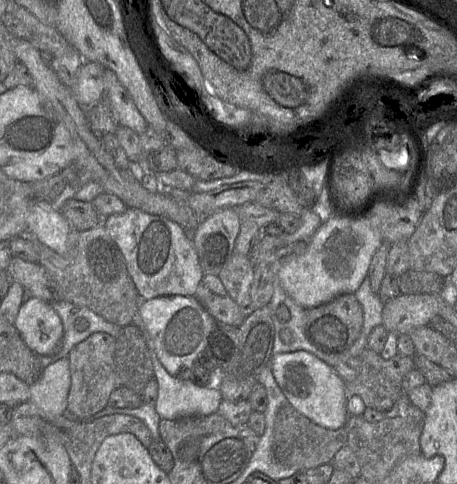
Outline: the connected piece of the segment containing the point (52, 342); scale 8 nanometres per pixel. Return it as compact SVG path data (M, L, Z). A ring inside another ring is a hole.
M27 297L13 325L35 354L48 356L58 353L64 331L61 319L50 302Z

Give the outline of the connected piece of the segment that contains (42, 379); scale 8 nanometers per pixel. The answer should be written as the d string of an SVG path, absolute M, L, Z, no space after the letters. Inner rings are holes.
M64 357L42 369L40 377L30 385L29 401L49 415L63 415L70 384L69 359Z

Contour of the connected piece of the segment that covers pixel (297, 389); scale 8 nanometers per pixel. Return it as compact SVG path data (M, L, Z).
M296 351L273 355L270 368L284 396L298 412L330 430L345 426L348 420L345 381L333 367L308 352Z

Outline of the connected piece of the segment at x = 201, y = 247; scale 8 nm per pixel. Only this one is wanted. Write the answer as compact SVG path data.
M224 208L203 216L195 229L194 244L205 274L216 275L234 253L241 220L235 208Z

